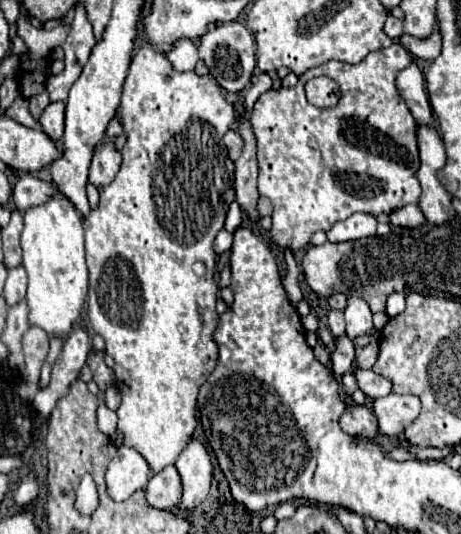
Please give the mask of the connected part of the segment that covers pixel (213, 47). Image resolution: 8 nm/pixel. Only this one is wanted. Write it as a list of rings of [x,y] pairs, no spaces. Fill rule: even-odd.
[[[239,21],[215,25],[199,39],[199,59],[207,65],[219,87],[229,93],[239,93],[249,85],[251,73],[255,69],[255,39]]]

